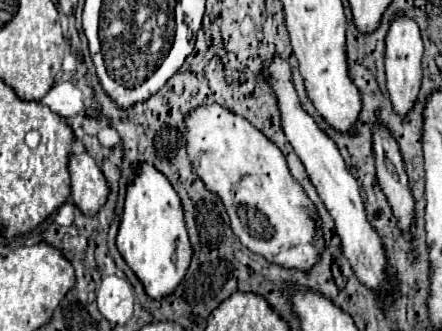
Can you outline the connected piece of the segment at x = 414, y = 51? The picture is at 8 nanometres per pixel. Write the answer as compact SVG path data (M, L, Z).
M397 16L387 34L385 70L387 70L387 90L391 96L391 104L399 116L409 114L409 110L417 102L421 88L421 56L423 56L423 42L421 42L419 26L405 16Z

